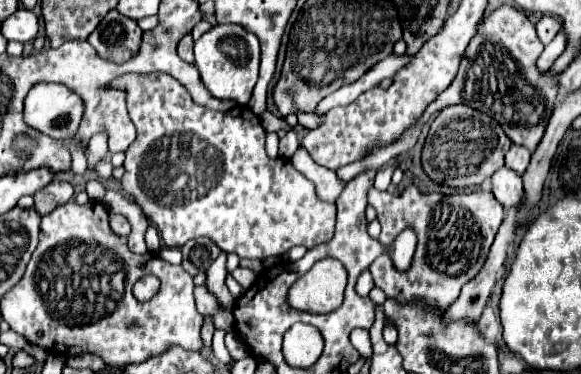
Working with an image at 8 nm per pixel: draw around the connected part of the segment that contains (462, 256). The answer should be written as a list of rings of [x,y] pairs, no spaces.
[[[410,185],[402,195],[372,189],[368,193],[368,203],[378,213],[378,221],[382,225],[380,241],[384,245],[390,245],[390,241],[394,241],[406,225],[418,233],[418,249],[410,273],[398,273],[394,265],[390,265],[390,257],[382,255],[370,265],[376,287],[400,305],[420,301],[432,311],[446,311],[458,299],[462,285],[478,275],[504,219],[504,209],[498,201],[494,201],[490,191],[442,195],[420,193],[414,185]]]

